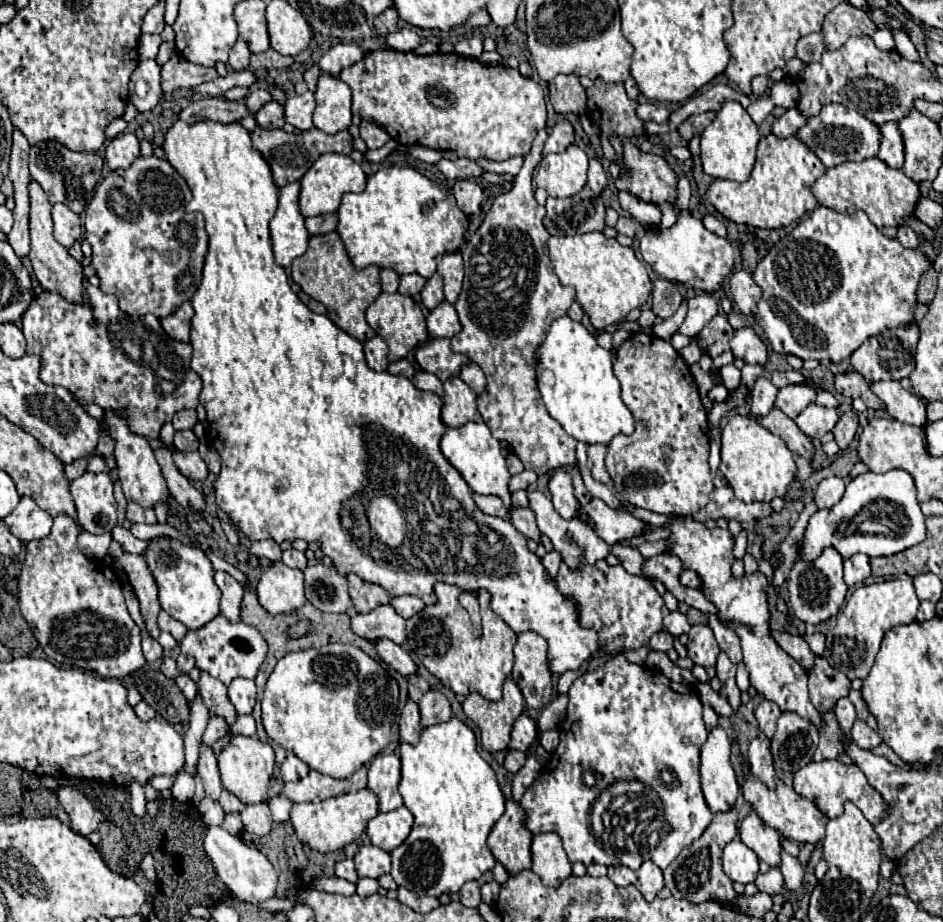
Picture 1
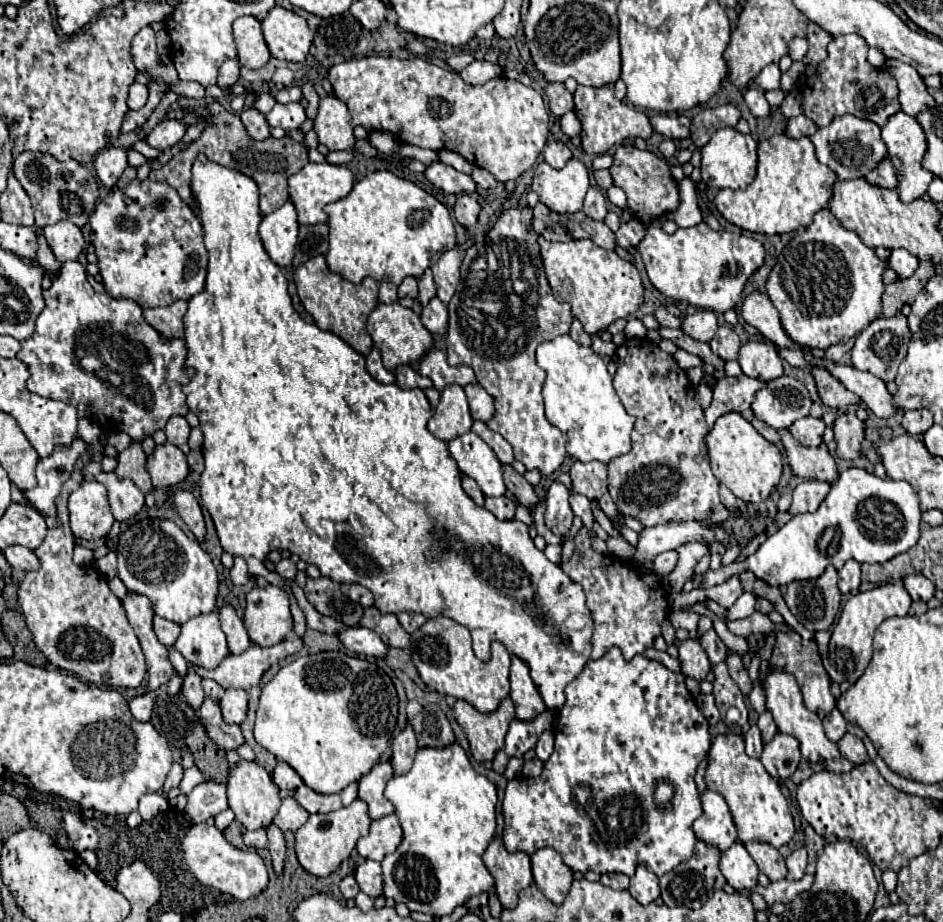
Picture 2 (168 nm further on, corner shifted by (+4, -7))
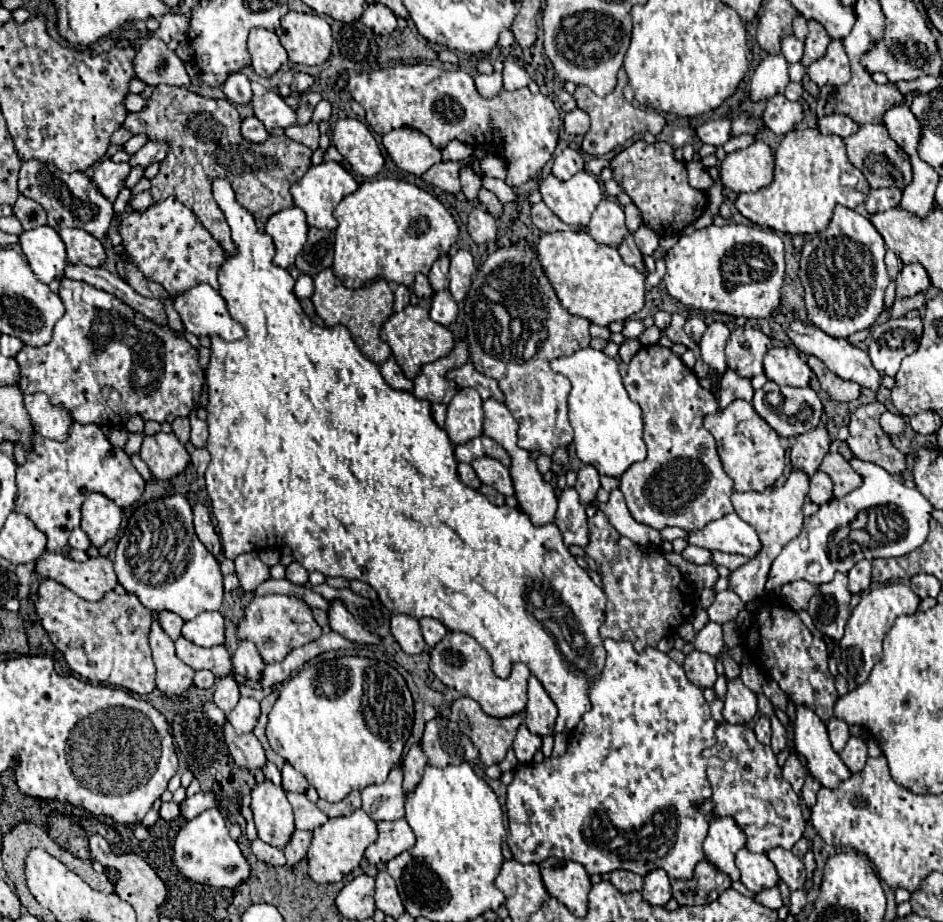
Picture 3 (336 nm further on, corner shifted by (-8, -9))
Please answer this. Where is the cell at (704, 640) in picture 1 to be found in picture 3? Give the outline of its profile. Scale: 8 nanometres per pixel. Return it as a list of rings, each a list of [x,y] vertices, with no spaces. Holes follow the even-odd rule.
[[[694,650],[684,660],[684,672],[692,684],[698,688],[712,688],[716,682],[716,670],[714,670],[714,656]]]

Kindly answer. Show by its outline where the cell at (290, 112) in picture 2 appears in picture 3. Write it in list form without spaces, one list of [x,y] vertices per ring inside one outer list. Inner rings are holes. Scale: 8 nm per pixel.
[[[270,90],[262,98],[254,96],[252,110],[268,132],[274,128],[288,128],[296,124],[296,112],[290,106],[286,106],[286,102],[274,90]]]

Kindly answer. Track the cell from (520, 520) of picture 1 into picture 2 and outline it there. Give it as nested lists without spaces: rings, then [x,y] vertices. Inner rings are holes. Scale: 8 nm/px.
[[[508,496],[486,498],[484,508],[490,510],[498,520],[514,520],[514,514],[516,514],[516,502]]]

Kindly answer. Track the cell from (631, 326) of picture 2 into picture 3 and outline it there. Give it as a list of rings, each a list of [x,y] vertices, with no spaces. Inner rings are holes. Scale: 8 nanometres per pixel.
[[[626,320],[622,334],[624,338],[638,338],[644,332],[644,324],[640,320]]]

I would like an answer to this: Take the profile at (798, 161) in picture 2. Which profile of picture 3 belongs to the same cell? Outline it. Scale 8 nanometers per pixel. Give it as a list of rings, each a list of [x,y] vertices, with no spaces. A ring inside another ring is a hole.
[[[798,128],[788,132],[776,150],[774,182],[754,194],[740,194],[734,204],[742,216],[764,228],[784,234],[818,234],[830,224],[836,204],[856,210],[868,194],[870,184],[848,160],[844,138],[822,134],[818,128]]]

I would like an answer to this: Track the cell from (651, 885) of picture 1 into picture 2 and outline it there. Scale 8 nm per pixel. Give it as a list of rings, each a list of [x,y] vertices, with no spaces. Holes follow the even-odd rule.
[[[638,866],[636,874],[630,878],[630,888],[628,892],[642,904],[650,904],[660,896],[660,888],[658,888],[658,876],[648,870],[646,866]]]

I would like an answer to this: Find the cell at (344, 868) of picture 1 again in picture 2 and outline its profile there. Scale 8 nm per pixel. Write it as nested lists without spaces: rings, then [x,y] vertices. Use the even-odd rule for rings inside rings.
[[[352,874],[346,876],[346,878],[342,878],[342,882],[340,882],[340,892],[342,892],[344,898],[356,898],[356,894],[360,892],[360,888],[358,888],[358,882],[354,880]]]

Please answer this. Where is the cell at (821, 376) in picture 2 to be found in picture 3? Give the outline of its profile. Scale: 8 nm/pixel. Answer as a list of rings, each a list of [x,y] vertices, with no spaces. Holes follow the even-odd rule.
[[[808,356],[808,366],[816,374],[816,378],[820,380],[820,386],[836,402],[852,402],[852,400],[856,400],[860,396],[860,386],[856,382],[846,382],[846,380],[838,378],[834,372],[830,372],[826,368],[826,364],[820,358]]]

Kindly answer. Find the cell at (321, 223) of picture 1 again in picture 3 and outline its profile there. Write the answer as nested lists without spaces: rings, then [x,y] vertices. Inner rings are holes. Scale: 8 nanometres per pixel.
[[[308,230],[308,240],[302,252],[296,256],[296,268],[302,274],[316,276],[324,268],[332,266],[334,256],[334,232],[332,230]]]

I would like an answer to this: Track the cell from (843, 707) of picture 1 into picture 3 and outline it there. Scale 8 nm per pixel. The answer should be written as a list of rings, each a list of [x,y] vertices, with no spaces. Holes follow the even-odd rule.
[[[830,718],[826,722],[826,730],[828,730],[828,738],[830,738],[830,744],[836,752],[840,752],[844,746],[846,746],[846,740],[850,738],[850,732],[848,732],[848,724],[844,720],[838,720],[838,718]]]

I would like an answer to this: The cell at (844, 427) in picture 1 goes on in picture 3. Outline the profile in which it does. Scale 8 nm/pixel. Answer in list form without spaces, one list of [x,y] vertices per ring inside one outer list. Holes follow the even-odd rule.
[[[882,402],[858,406],[850,416],[850,436],[846,442],[856,458],[874,462],[890,474],[902,474],[906,470],[906,456],[892,446],[878,424],[884,410]]]

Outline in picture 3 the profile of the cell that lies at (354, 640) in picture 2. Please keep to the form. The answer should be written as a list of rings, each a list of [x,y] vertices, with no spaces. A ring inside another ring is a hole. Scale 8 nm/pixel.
[[[332,600],[330,608],[328,608],[328,620],[330,620],[330,628],[342,636],[346,636],[348,640],[354,640],[358,644],[378,644],[380,638],[378,636],[370,636],[356,620],[354,616],[346,610],[342,600]]]

